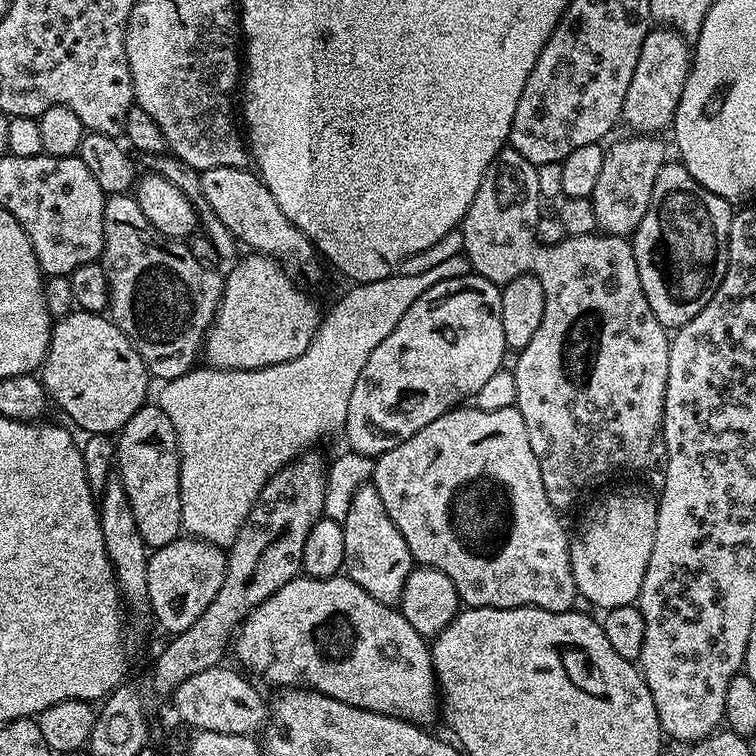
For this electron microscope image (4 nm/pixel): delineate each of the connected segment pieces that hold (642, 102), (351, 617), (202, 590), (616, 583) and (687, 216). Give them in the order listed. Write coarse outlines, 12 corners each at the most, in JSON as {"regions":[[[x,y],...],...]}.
{"regions":[[[653,27],[622,106],[636,134],[671,129],[689,41]],[[344,574],[240,625],[241,669],[424,722],[429,641]],[[178,538],[148,557],[148,606],[184,632],[222,590],[225,549]],[[640,492],[589,506],[568,549],[597,609],[639,601],[656,506]],[[679,162],[630,237],[663,328],[690,322],[728,269],[733,205]]]}

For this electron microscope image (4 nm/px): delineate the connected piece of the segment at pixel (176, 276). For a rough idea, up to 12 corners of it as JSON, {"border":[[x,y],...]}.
{"border":[[105,199],[110,316],[160,382],[197,367],[224,276]]}

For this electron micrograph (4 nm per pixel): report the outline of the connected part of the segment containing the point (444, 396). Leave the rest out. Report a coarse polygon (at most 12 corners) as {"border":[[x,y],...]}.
{"border":[[501,285],[430,286],[354,382],[375,458],[471,401],[509,348]]}

